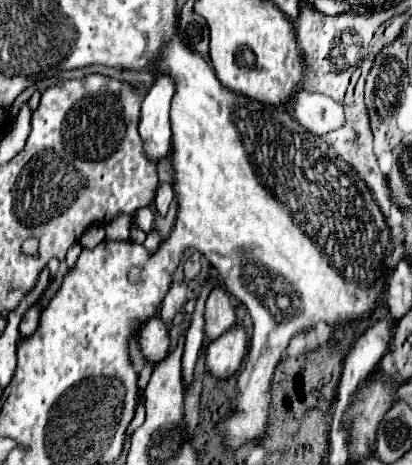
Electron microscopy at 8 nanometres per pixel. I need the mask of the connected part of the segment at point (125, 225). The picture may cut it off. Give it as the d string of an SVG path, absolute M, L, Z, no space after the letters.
M118 215L114 221L106 225L106 239L108 241L126 241L130 239L130 227L132 227L132 217L128 215Z

